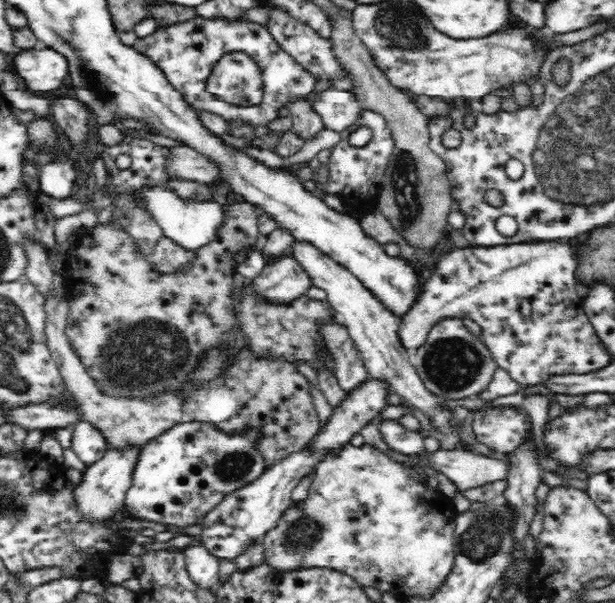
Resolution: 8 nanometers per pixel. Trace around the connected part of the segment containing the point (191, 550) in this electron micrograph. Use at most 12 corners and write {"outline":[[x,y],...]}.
{"outline":[[199,541],[183,548],[187,569],[205,587],[218,587],[219,558]]}

